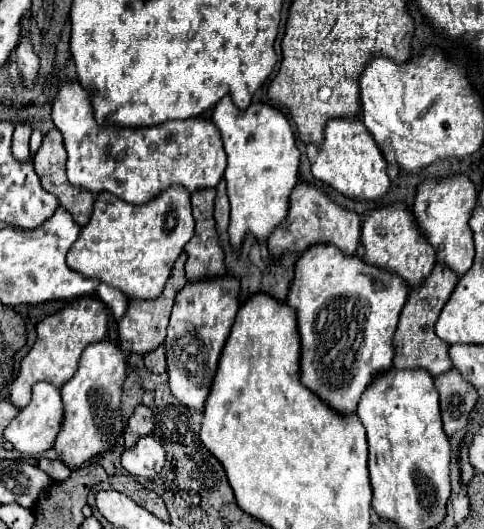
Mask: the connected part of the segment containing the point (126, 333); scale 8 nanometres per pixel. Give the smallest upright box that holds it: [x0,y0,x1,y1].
[119,253,187,355]

